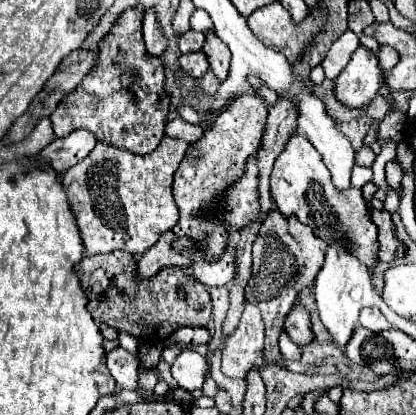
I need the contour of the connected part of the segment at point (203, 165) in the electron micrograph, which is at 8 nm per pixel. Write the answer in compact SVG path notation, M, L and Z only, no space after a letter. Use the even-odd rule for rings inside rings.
M248 91L236 97L216 117L216 123L208 131L204 131L204 135L196 143L190 145L190 149L186 151L186 157L182 159L174 175L174 199L180 207L180 221L174 229L166 231L154 247L150 247L142 255L142 259L138 261L138 269L136 269L138 279L150 279L164 267L192 265L190 251L176 253L172 249L172 241L178 237L190 237L196 243L200 243L200 249L204 249L204 255L210 259L222 255L228 243L228 233L224 231L224 227L216 227L212 219L200 219L194 213L204 211L204 207L212 207L212 203L216 203L216 195L224 191L224 183L230 183L232 179L240 179L240 175L244 175L244 161L248 159L248 155L256 153L256 149L260 147L264 127L266 127L266 105L260 95L256 95L254 91Z

